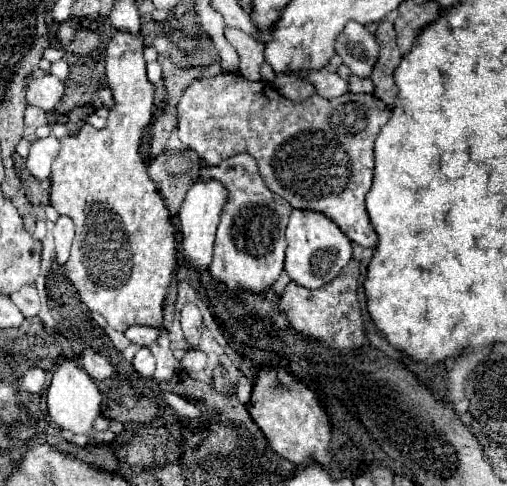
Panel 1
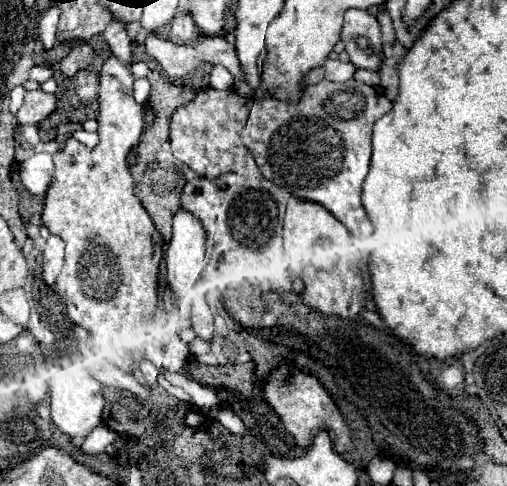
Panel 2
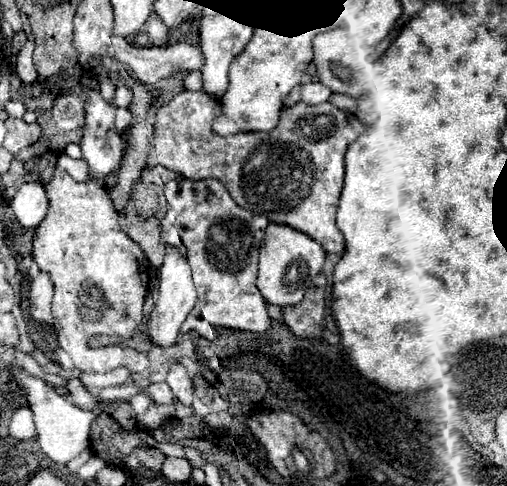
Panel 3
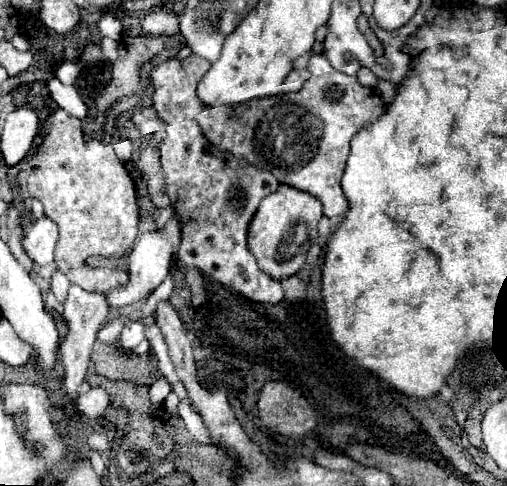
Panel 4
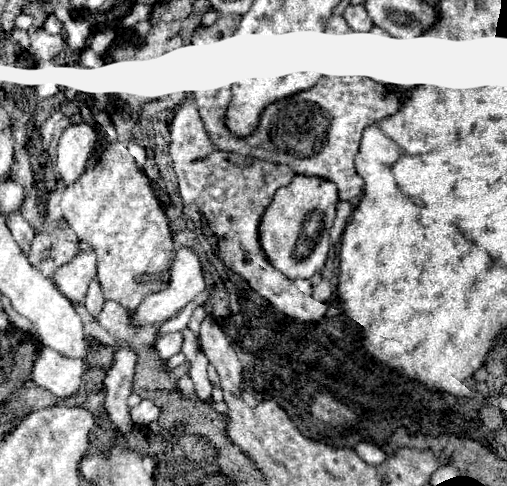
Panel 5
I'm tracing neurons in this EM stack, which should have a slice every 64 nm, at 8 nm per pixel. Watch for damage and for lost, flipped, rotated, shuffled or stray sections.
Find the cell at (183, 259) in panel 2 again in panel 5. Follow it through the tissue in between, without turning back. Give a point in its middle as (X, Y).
(187, 281)

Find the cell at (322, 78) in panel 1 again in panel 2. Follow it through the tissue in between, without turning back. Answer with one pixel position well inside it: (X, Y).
(335, 71)

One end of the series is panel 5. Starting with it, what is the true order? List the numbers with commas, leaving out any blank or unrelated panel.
5, 4, 3, 2, 1

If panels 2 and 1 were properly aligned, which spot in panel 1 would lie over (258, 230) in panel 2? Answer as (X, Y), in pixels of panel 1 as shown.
(261, 241)

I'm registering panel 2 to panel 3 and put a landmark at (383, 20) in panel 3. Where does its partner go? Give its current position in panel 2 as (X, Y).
(422, 11)

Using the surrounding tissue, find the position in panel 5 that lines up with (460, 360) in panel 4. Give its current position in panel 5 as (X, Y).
(487, 335)

